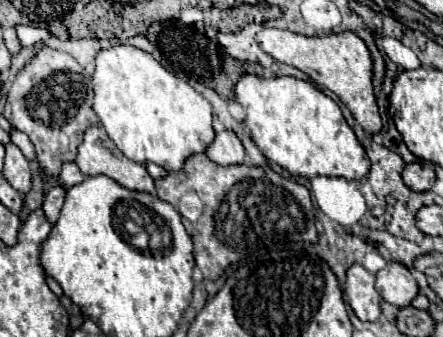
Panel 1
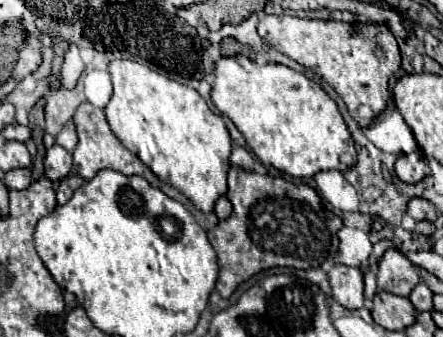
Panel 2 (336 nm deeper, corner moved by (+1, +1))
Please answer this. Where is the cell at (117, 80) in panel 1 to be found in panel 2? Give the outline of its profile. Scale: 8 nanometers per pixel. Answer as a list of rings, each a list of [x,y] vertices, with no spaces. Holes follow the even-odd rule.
[[[117,59],[109,63],[109,73],[113,81],[113,97],[105,107],[105,115],[115,137],[135,153],[163,183],[173,185],[179,193],[191,199],[191,203],[209,213],[215,207],[215,201],[227,193],[227,171],[229,171],[229,155],[231,155],[231,135],[223,123],[223,119],[207,107],[205,99],[191,87],[175,79],[169,79],[141,63],[129,59]]]

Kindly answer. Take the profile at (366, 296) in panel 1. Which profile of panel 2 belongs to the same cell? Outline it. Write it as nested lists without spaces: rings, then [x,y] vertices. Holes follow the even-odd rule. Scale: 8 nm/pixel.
[[[333,265],[329,275],[329,285],[333,291],[333,299],[347,309],[363,307],[363,275],[357,267]]]

